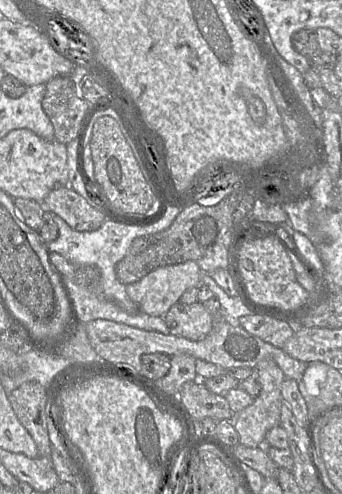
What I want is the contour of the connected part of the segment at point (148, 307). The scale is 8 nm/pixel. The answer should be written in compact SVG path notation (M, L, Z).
M197 261L185 262L158 267L138 281L126 284L126 293L138 306L139 310L152 316L164 316L168 310L177 302L181 295L189 288L200 288L202 270Z

